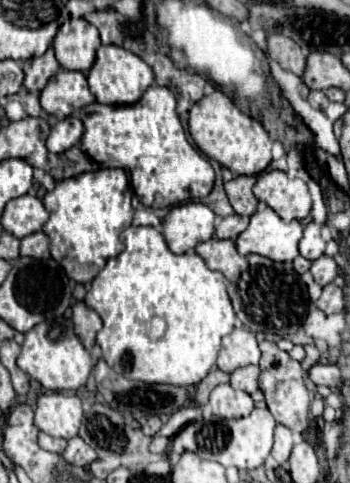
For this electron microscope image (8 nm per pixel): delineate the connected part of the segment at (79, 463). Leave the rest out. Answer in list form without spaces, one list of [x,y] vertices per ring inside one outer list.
[[[74,437],[68,441],[68,447],[66,451],[62,453],[64,461],[68,461],[70,465],[76,465],[76,467],[88,467],[94,459],[96,459],[96,451],[86,445],[84,441],[80,441],[80,437]]]

